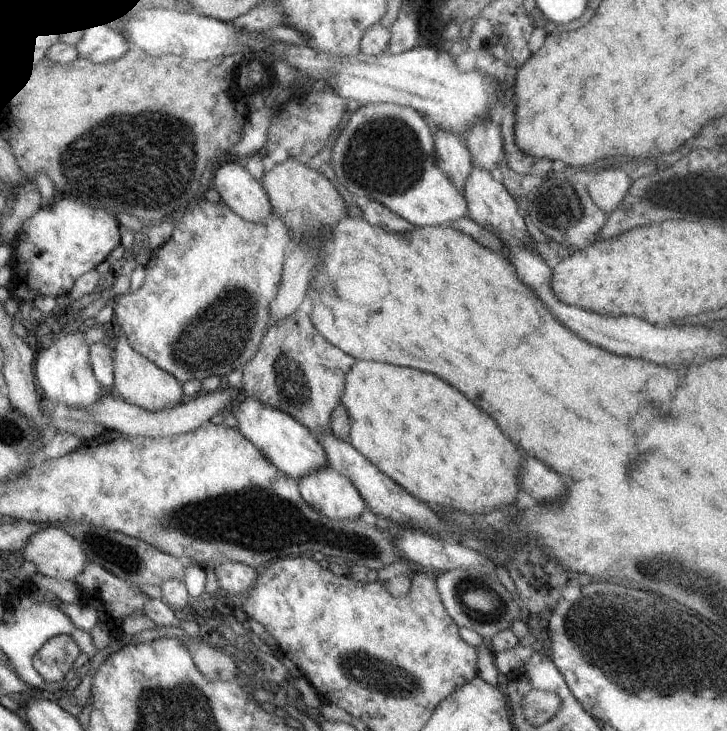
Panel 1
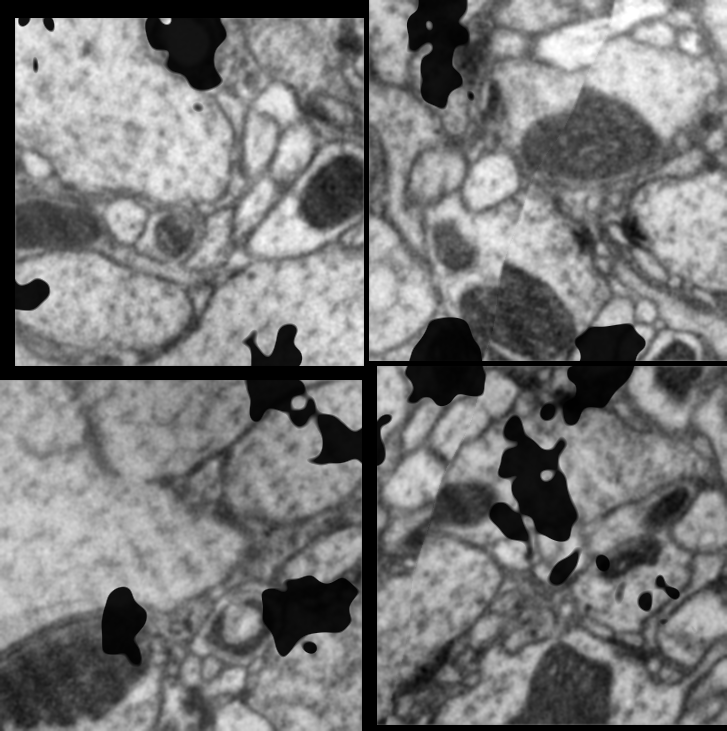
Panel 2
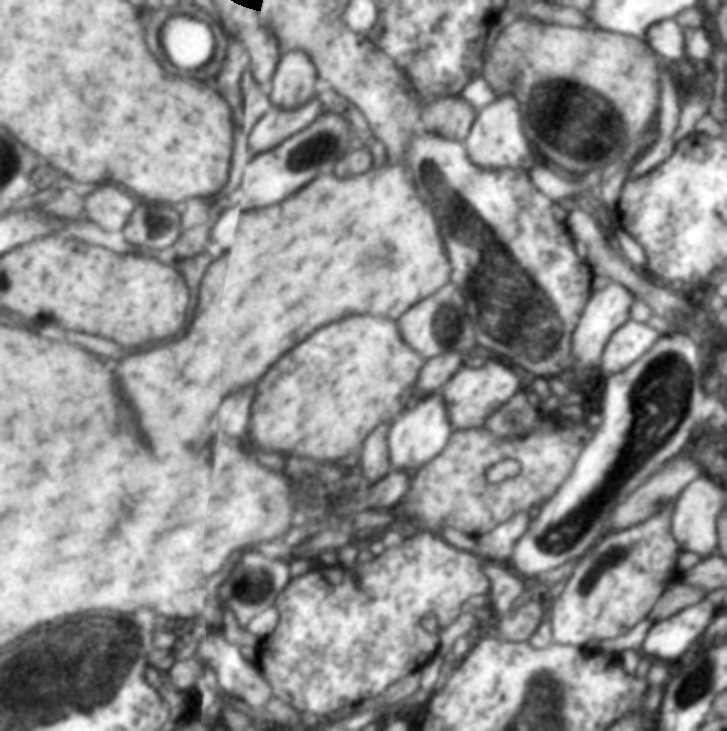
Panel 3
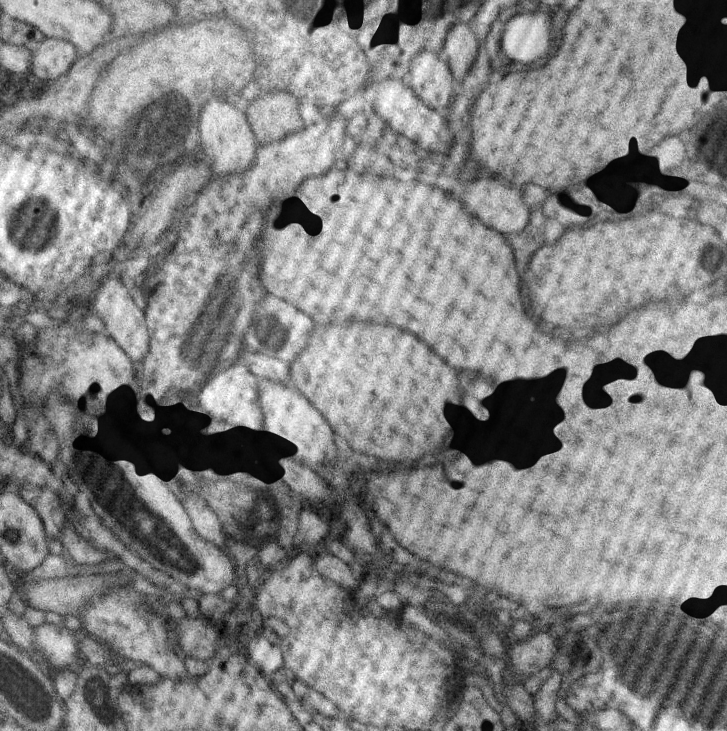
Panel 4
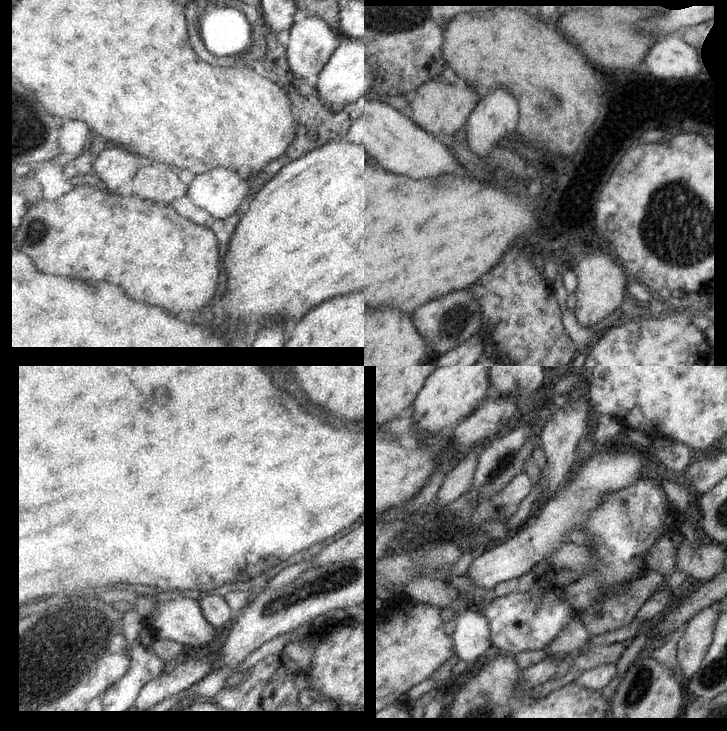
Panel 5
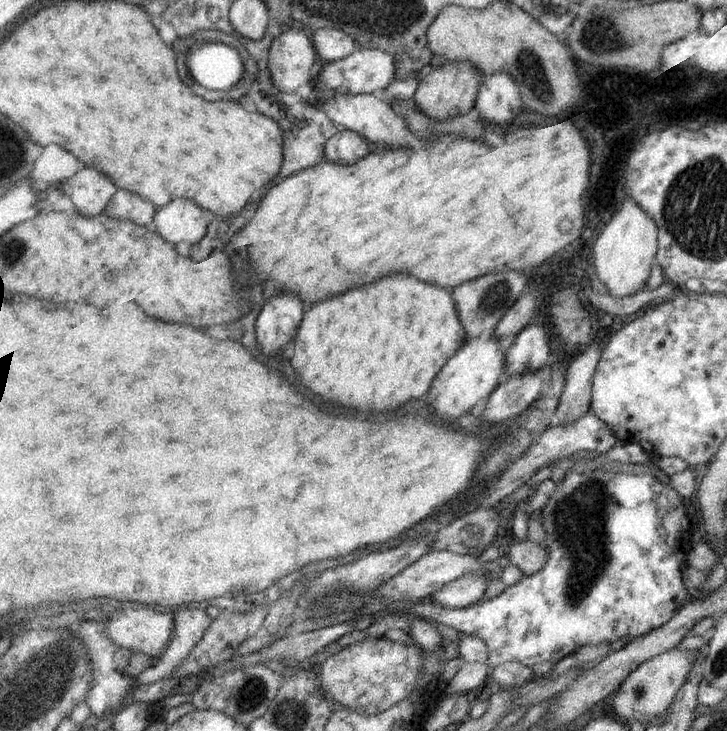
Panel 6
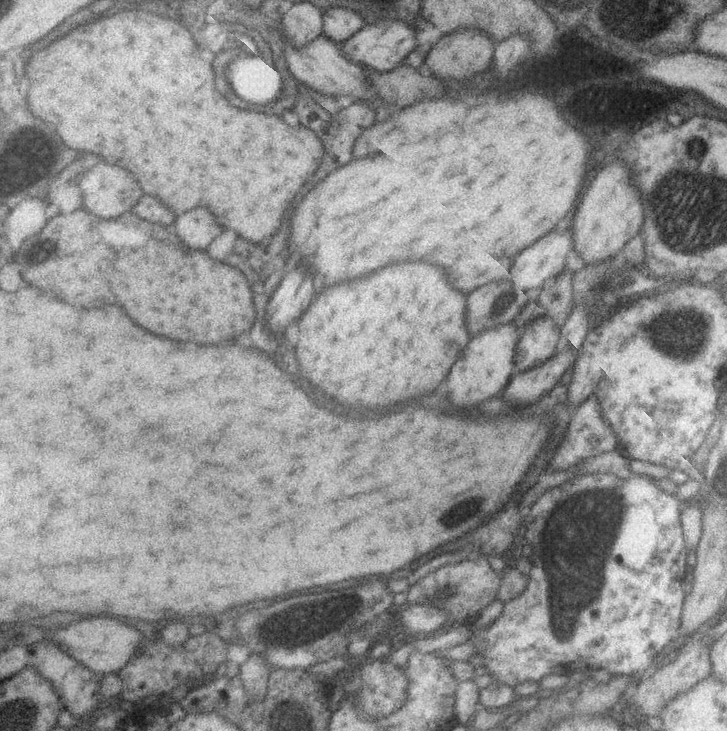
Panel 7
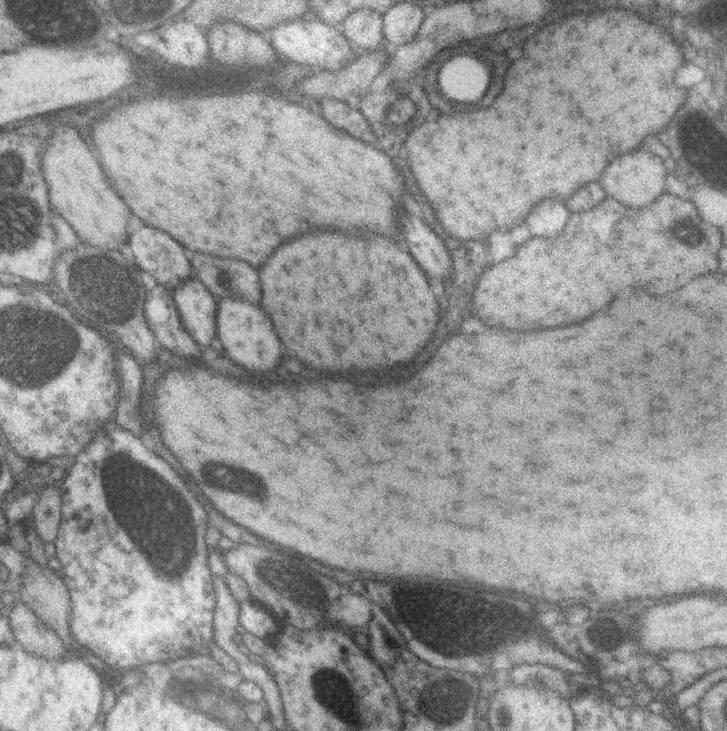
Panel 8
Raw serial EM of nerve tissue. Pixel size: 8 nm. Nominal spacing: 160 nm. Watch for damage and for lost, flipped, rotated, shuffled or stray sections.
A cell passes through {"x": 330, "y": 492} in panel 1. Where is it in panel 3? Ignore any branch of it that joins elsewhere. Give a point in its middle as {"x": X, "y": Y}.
{"x": 415, "y": 440}

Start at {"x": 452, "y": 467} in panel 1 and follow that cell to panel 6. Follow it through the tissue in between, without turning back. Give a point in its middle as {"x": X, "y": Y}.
{"x": 372, "y": 350}

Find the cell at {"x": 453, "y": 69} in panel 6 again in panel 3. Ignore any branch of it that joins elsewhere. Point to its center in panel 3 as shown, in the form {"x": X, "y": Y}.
{"x": 452, "y": 117}

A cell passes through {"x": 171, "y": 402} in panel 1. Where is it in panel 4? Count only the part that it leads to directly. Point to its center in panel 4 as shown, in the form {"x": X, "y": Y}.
{"x": 123, "y": 323}

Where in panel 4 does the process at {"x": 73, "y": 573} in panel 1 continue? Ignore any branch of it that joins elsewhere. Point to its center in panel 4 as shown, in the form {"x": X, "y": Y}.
{"x": 14, "y": 530}

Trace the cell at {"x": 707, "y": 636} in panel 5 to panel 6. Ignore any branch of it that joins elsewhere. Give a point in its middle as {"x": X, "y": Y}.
{"x": 676, "y": 725}

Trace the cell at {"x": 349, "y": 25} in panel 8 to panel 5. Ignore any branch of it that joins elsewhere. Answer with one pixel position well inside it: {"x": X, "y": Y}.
{"x": 359, "y": 20}

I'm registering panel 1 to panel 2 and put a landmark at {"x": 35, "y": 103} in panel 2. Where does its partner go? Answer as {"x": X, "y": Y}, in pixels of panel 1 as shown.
{"x": 702, "y": 72}

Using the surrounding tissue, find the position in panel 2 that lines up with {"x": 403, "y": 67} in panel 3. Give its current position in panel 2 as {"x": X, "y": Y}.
{"x": 403, "y": 94}

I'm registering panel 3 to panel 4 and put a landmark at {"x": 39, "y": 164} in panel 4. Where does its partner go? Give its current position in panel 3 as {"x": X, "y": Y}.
{"x": 688, "y": 145}

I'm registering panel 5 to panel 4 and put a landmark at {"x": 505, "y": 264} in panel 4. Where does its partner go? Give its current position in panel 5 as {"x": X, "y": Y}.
{"x": 233, "y": 245}

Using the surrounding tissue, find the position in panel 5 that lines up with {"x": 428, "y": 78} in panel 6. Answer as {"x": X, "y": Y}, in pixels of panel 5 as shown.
{"x": 428, "y": 77}

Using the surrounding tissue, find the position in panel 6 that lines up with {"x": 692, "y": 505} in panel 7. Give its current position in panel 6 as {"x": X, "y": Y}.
{"x": 694, "y": 488}

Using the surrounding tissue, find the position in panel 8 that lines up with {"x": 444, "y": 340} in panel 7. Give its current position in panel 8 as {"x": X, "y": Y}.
{"x": 293, "y": 329}

